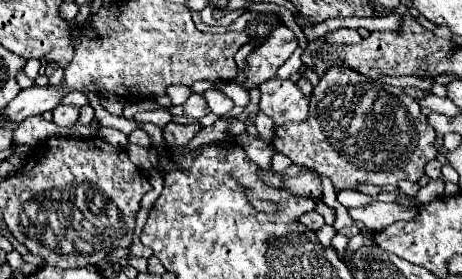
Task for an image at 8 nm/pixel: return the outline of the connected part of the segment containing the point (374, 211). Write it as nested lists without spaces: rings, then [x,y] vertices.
[[[373,202],[365,208],[347,208],[349,216],[353,220],[361,220],[369,230],[381,230],[393,222],[399,220],[415,220],[419,216],[419,208],[403,206],[403,204],[385,204],[385,202]]]

